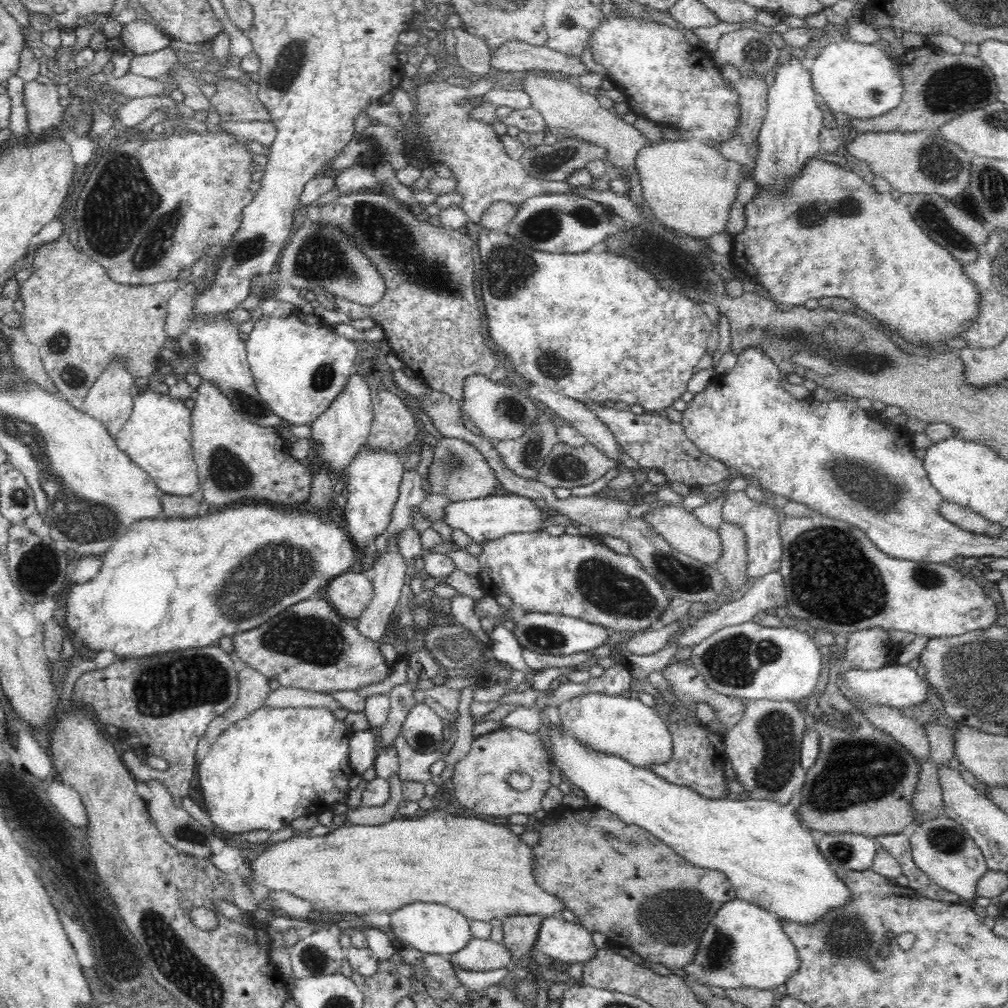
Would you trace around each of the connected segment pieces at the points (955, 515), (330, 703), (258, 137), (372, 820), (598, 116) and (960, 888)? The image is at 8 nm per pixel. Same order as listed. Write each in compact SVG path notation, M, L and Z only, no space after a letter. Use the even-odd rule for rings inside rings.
M946 500L939 506L939 514L942 514L949 522L956 524L959 528L976 534L1002 536L1005 532L1005 528L1000 524L987 520L984 516L968 509L966 506L956 505Z
M282 686L277 690L272 690L262 703L272 708L327 708L332 711L343 708L342 704L338 703L330 693Z
M271 120L268 122L250 121L220 121L220 126L226 133L232 133L241 137L249 143L259 143L260 145L270 147L276 139L276 125Z
M397 774L390 775L387 778L391 786L390 798L383 804L382 807L377 808L358 808L355 810L347 811L347 822L352 825L366 825L366 826L380 826L386 824L390 820L394 820L394 814L402 802L402 781Z
M529 73L528 77L520 80L523 92L530 95L530 103L543 116L548 126L570 128L576 139L584 140L592 145L604 147L608 151L608 159L614 166L621 168L630 176L636 174L634 160L638 154L652 142L622 119L613 109L600 107L597 94L582 92L581 88L573 86L569 80L548 73Z
M944 813L938 818L917 824L914 833L909 837L912 847L912 858L916 866L923 870L938 886L965 898L976 899L976 882L986 874L986 859L978 845L966 832L966 829Z

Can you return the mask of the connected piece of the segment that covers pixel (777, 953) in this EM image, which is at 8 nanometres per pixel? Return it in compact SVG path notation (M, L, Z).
M734 898L719 908L704 931L693 960L692 964L681 968L686 974L685 980L697 981L707 988L719 986L722 989L756 988L768 991L785 984L800 968L796 945L783 931L781 918L741 898Z

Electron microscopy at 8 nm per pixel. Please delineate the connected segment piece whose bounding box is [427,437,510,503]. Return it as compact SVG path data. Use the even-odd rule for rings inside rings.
M442 438L438 440L433 449L433 461L428 468L428 479L430 481L431 494L444 493L449 498L454 498L452 503L458 500L468 500L468 498L486 498L492 495L509 495L508 491L502 488L500 480L497 480L495 472L489 467L488 462L485 461L484 455L478 452L472 444L459 438ZM452 478L462 478L462 484L468 486L468 490L474 496L458 496L456 494L456 486L462 486L460 482L454 484Z

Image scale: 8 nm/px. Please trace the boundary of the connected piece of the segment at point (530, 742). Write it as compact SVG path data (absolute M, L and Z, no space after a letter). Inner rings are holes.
M504 727L484 736L476 736L470 752L462 759L454 766L452 794L462 806L474 809L476 814L495 817L532 814L540 808L540 802L551 786L552 759L542 745L540 733L532 734L514 727ZM513 771L526 772L532 777L532 784L527 790L520 792L508 785L506 780Z

